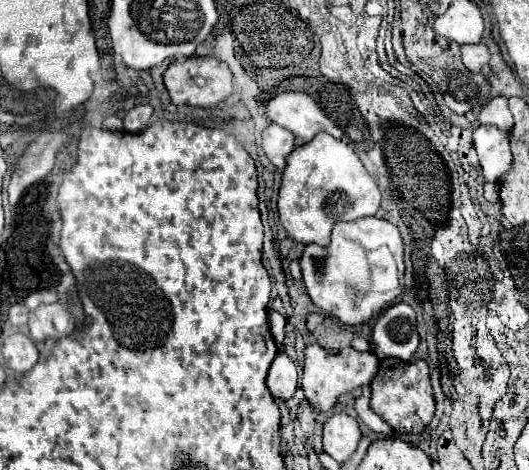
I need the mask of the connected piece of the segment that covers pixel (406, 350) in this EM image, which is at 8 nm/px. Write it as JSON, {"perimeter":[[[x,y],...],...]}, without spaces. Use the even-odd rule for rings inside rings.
{"perimeter":[[[394,303],[388,307],[374,325],[372,331],[372,351],[380,357],[394,357],[400,361],[410,361],[418,347],[416,313],[406,303]]]}

